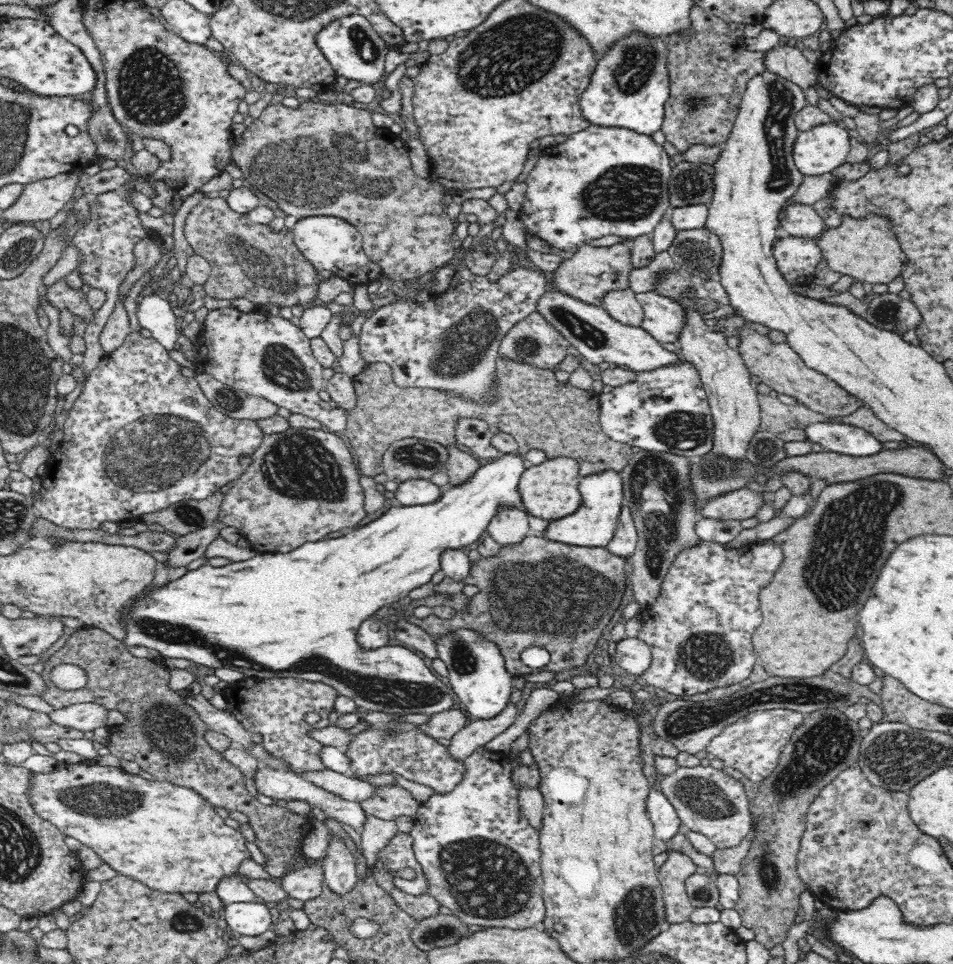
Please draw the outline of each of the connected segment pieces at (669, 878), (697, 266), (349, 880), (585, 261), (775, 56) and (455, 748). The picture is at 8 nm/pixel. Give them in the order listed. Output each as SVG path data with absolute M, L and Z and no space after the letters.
M670 850L666 861L656 870L664 899L664 919L668 924L686 922L694 910L684 880L696 872L696 867L689 856Z
M706 228L678 230L667 251L680 273L699 275L703 281L718 276L722 246L718 236Z
M331 831L332 838L328 842L328 848L324 850L324 856L319 859L324 875L325 883L336 893L346 894L358 880L358 872L356 872L355 855L348 849L344 839L338 835L334 835Z
M632 239L614 246L594 247L583 244L571 258L563 259L560 267L552 272L554 278L550 282L556 291L568 297L574 297L588 305L604 309L603 298L607 292L628 289L630 265L629 246Z
M776 45L764 51L764 70L780 75L804 90L818 83L816 64L811 63L796 45Z
M513 701L498 714L490 719L478 719L468 724L458 734L454 735L450 742L450 755L458 761L464 761L480 746L485 746L495 736L504 732L518 717L518 708Z

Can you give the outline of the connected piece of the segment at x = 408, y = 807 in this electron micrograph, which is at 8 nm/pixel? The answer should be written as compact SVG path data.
M399 785L378 787L377 795L374 798L363 800L360 803L366 816L392 821L400 816L414 818L419 805L410 792Z

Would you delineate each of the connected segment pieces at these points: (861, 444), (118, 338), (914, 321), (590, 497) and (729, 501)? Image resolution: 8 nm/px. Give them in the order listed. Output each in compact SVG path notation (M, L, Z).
M822 421L802 428L806 441L819 444L826 451L858 456L872 456L882 450L882 443L862 428L844 423Z
M118 302L100 334L100 345L105 354L117 350L128 334L134 332L128 320L130 320L128 312L124 309L122 302Z
M887 292L869 298L869 309L864 317L874 326L900 335L914 329L921 320L920 311L910 299Z
M607 470L600 474L582 477L579 491L583 500L580 508L567 517L548 521L539 536L565 545L605 547L612 540L618 524L620 508L623 505L623 484L619 471Z
M744 487L708 501L700 508L699 516L742 521L752 518L765 500L763 494Z

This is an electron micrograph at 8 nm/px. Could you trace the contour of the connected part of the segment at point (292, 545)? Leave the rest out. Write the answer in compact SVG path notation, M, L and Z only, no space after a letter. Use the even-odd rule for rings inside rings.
M290 427L288 430L278 434L265 435L260 446L252 452L253 462L246 468L243 474L236 480L236 484L232 487L224 497L222 501L218 522L223 526L234 526L238 529L238 532L249 542L249 549L251 553L287 553L291 550L296 550L299 546L302 546L305 542L318 542L322 538L328 538L330 532L338 532L339 530L346 530L348 528L355 528L358 526L358 522L366 516L364 511L364 492L362 486L359 484L361 474L359 469L354 467L352 462L352 454L348 443L330 431L324 432L322 429L308 429L308 428L294 428Z

